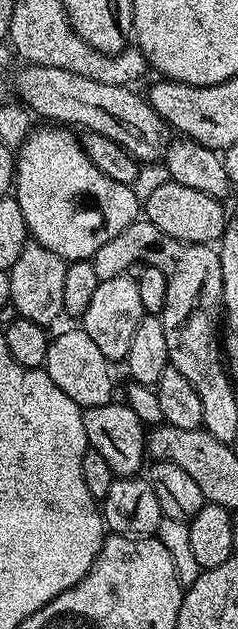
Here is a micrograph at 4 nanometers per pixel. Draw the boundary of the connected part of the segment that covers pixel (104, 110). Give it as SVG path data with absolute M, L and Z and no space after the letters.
M49 66L23 67L20 74L20 90L25 98L23 101L37 115L49 118L49 123L63 124L68 128L85 126L85 131L101 134L114 140L137 163L156 162L165 157L170 146L169 131L164 121L154 112L147 97L135 94L135 89L128 86L115 86L114 84L102 84L98 80L90 80L81 74L71 74L62 68L50 68Z

